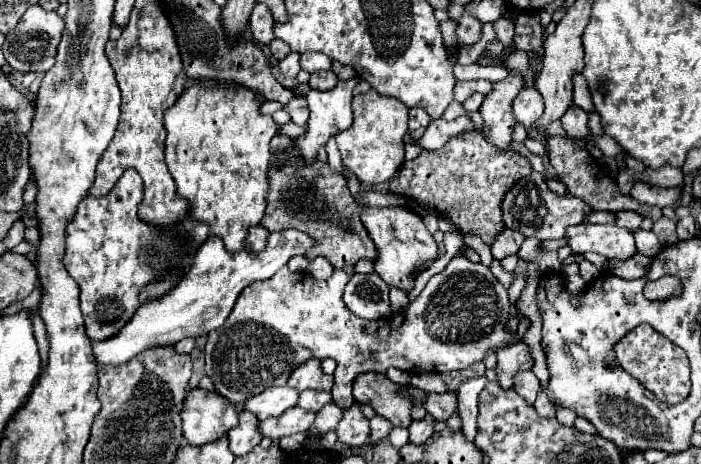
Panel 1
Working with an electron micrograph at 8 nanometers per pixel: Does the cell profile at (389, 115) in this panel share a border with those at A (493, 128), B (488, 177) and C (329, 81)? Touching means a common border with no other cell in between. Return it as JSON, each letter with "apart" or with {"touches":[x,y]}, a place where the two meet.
{"A":"apart","B":{"touches":[397,171]},"C":"apart"}

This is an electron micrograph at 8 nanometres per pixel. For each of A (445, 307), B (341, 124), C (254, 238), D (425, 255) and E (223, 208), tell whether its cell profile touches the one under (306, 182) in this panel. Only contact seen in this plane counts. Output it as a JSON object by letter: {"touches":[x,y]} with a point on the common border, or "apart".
{"A":{"touches":[343,271]},"B":{"touches":[301,155]},"C":{"touches":[265,227]},"D":{"touches":[368,234]},"E":{"touches":[268,192]}}

